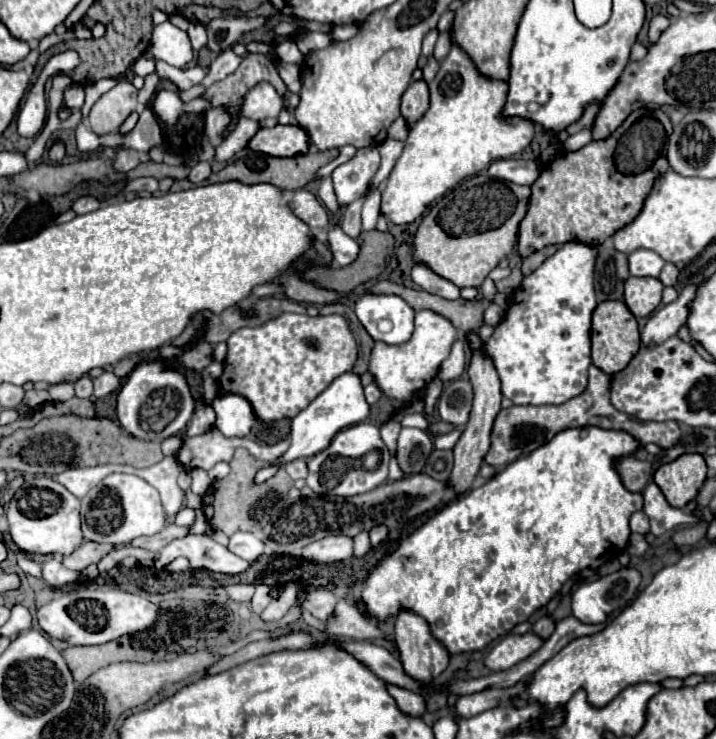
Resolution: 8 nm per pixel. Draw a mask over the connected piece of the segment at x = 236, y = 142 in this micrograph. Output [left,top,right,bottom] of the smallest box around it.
[214,118,260,162]

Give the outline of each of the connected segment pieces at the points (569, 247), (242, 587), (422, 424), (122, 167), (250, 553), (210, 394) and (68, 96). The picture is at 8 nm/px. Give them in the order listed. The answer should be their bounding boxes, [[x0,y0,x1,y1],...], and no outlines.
[[486,242,598,404],[226,584,254,604],[400,414,428,430],[114,150,148,172],[226,532,262,562],[202,378,218,406],[64,84,84,108]]

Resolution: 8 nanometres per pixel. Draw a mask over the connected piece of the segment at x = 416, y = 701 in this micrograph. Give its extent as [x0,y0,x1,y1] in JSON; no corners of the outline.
[388,686,426,716]

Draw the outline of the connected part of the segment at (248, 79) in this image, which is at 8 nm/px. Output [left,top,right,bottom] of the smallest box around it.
[204,54,286,110]

